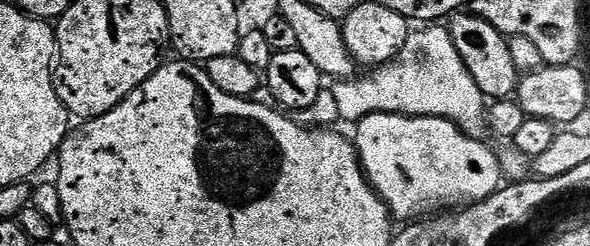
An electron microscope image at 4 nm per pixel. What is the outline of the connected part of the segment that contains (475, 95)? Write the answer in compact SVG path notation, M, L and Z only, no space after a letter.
M432 23L425 33L409 32L408 42L395 61L373 68L366 77L357 75L351 79L340 79L332 89L332 101L344 121L359 123L363 117L375 113L397 113L403 117L441 117L459 125L463 133L469 137L479 138L480 132L486 129L486 98L484 93L474 83L470 71L466 71L466 63L458 55L458 47L454 47L454 39L443 24Z

